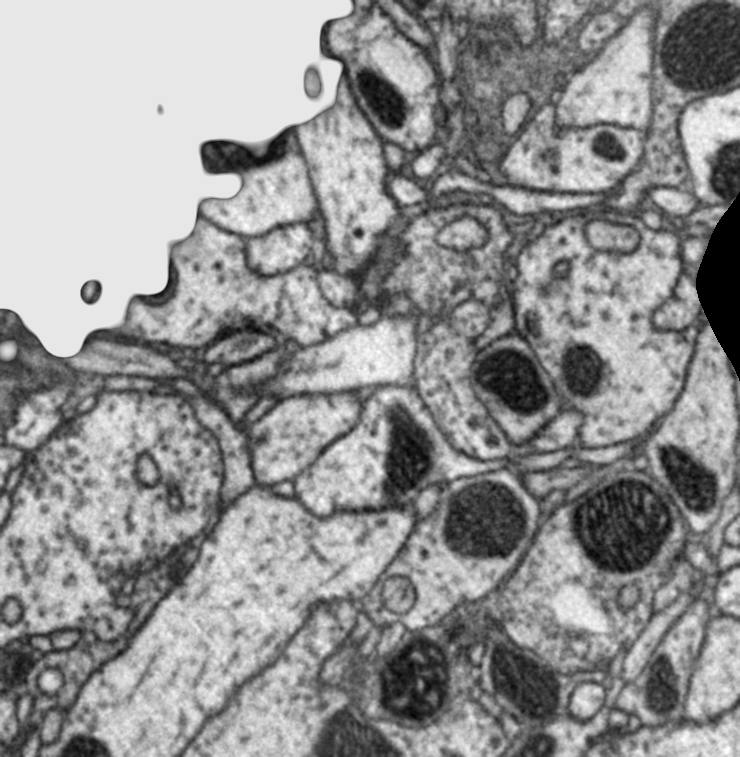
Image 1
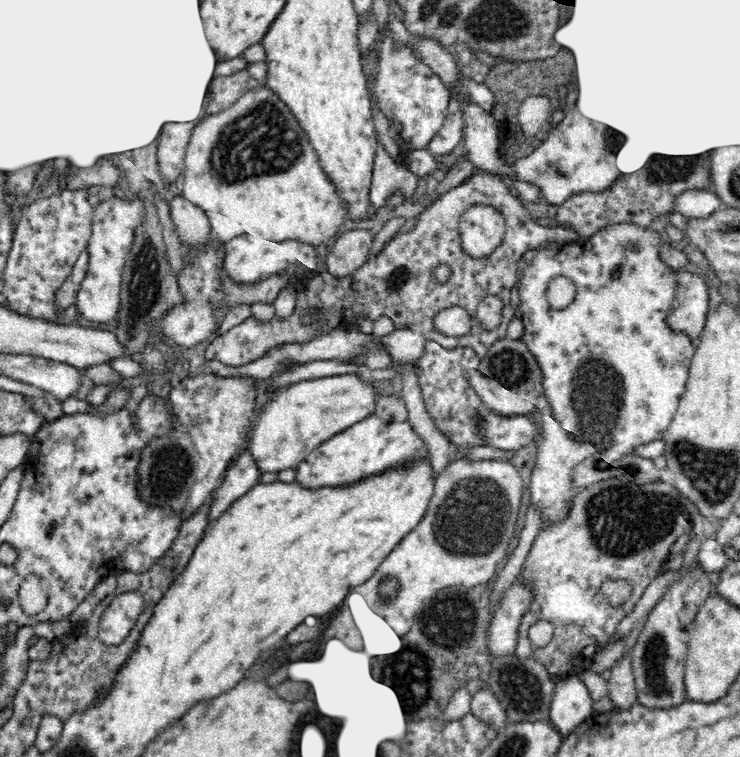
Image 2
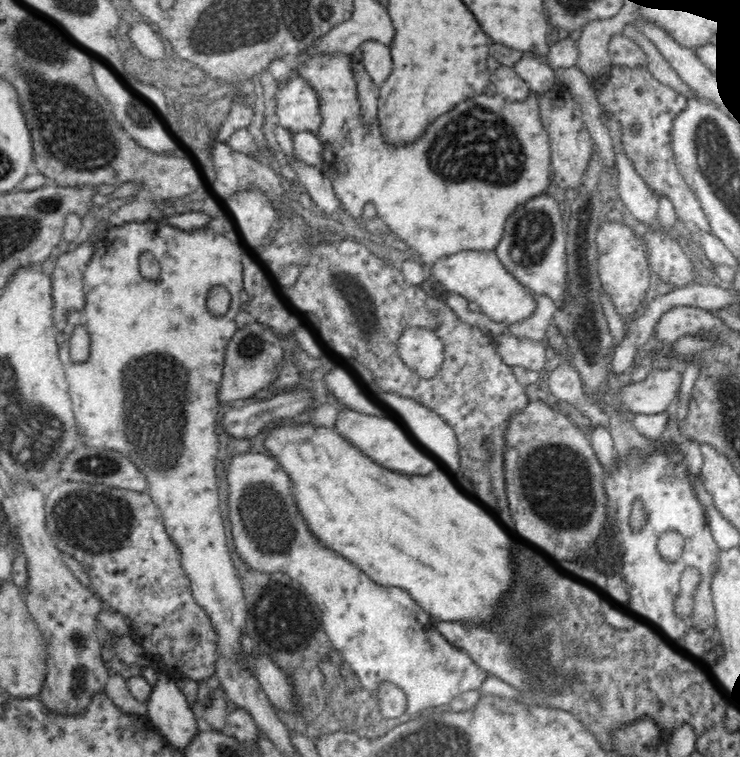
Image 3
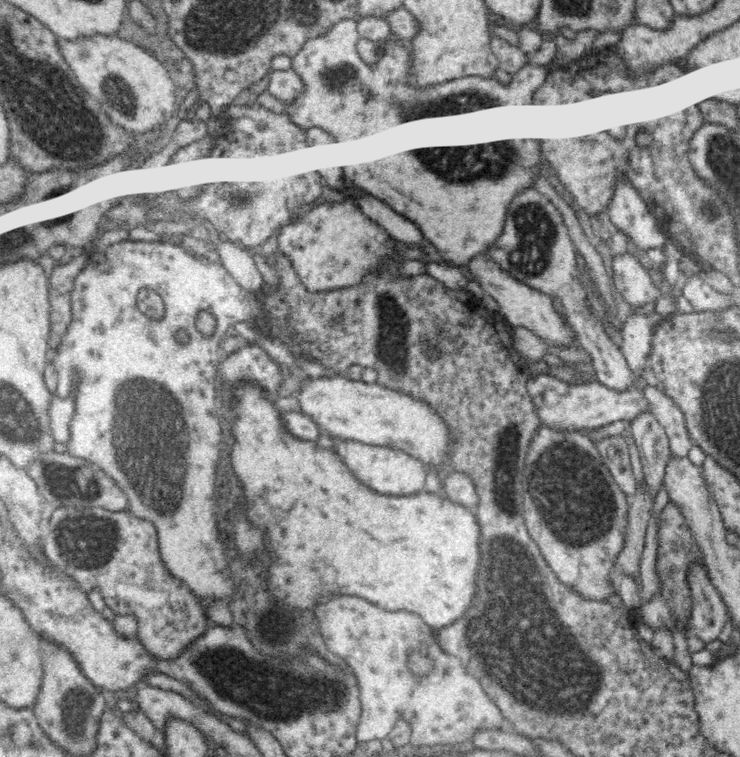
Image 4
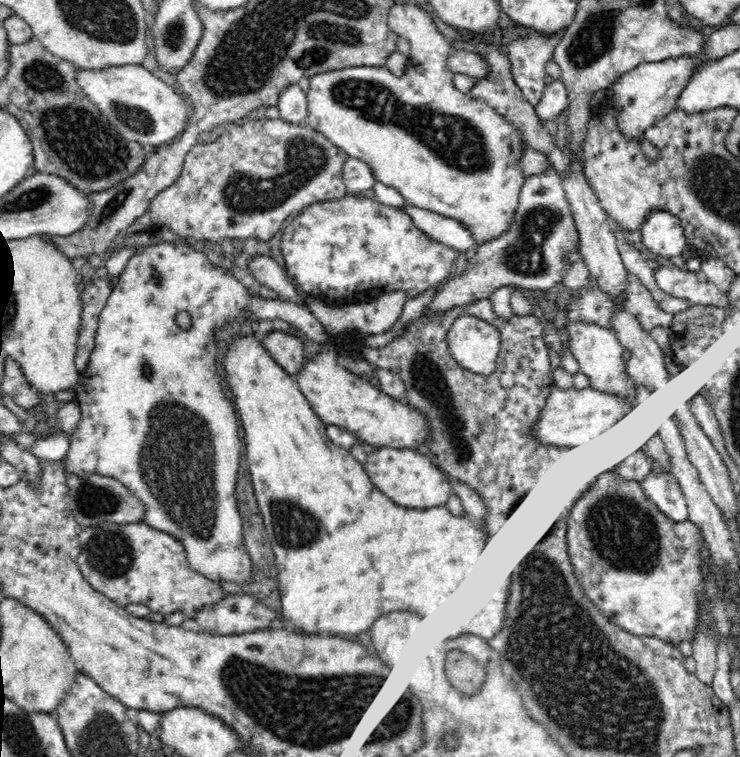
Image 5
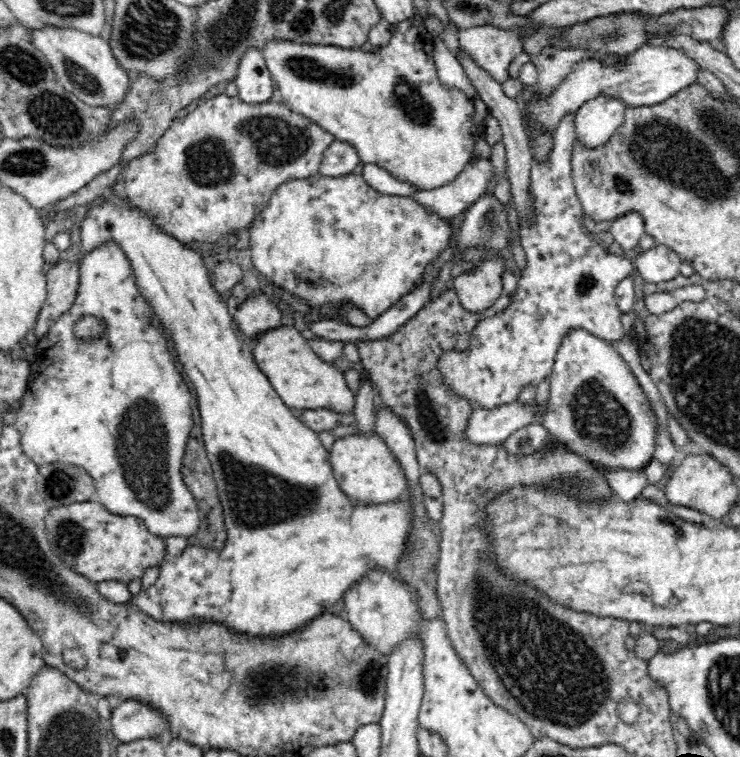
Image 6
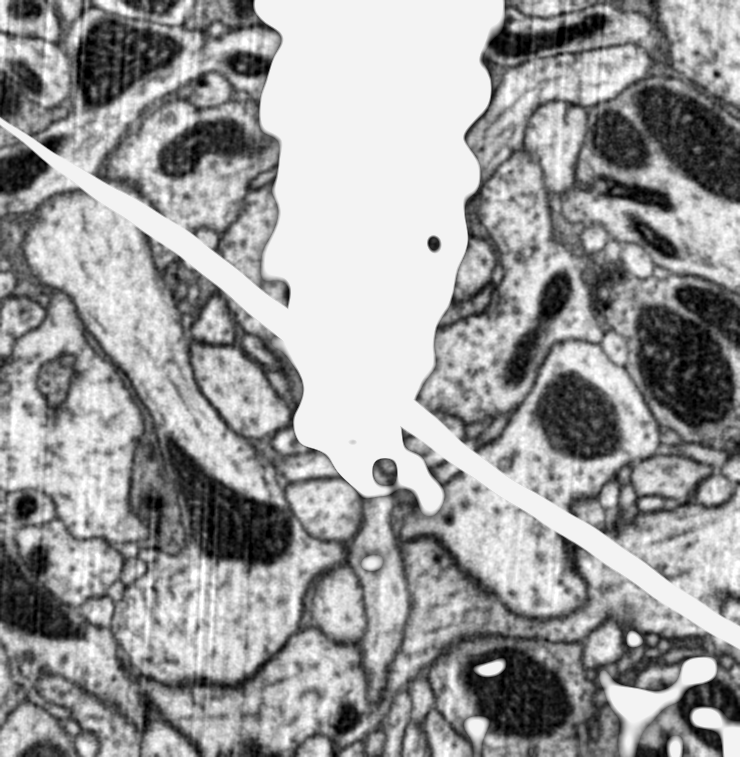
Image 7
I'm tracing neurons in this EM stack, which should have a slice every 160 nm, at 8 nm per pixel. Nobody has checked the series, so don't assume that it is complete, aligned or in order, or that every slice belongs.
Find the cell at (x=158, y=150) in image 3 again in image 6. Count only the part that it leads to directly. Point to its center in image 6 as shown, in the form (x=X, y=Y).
(x=84, y=65)

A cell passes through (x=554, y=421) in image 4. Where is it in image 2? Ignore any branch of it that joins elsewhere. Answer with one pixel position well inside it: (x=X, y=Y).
(x=63, y=380)

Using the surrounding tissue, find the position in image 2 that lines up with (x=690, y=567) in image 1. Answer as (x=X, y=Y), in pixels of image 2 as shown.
(x=682, y=561)

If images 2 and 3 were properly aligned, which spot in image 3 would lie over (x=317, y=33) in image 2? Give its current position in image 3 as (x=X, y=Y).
(x=425, y=32)

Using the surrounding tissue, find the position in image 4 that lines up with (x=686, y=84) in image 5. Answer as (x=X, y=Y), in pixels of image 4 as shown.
(x=659, y=58)

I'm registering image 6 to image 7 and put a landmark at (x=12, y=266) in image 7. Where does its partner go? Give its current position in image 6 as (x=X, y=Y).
(x=52, y=238)

